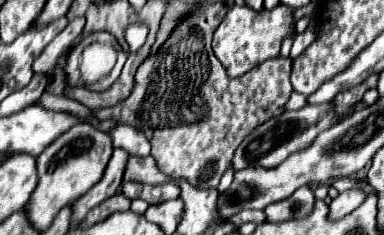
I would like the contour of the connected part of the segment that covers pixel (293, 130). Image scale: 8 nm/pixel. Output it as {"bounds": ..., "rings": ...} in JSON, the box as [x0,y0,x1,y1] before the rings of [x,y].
{"bounds":[234,102,336,170],"rings":[[[326,102],[326,104],[318,104],[318,106],[310,104],[296,112],[284,112],[282,116],[264,122],[252,134],[248,134],[242,140],[242,144],[238,146],[238,150],[234,154],[234,170],[242,170],[248,166],[274,168],[274,166],[282,164],[292,152],[308,146],[322,130],[328,130],[330,126],[334,126],[334,118],[336,116],[332,110],[332,102]]]}

